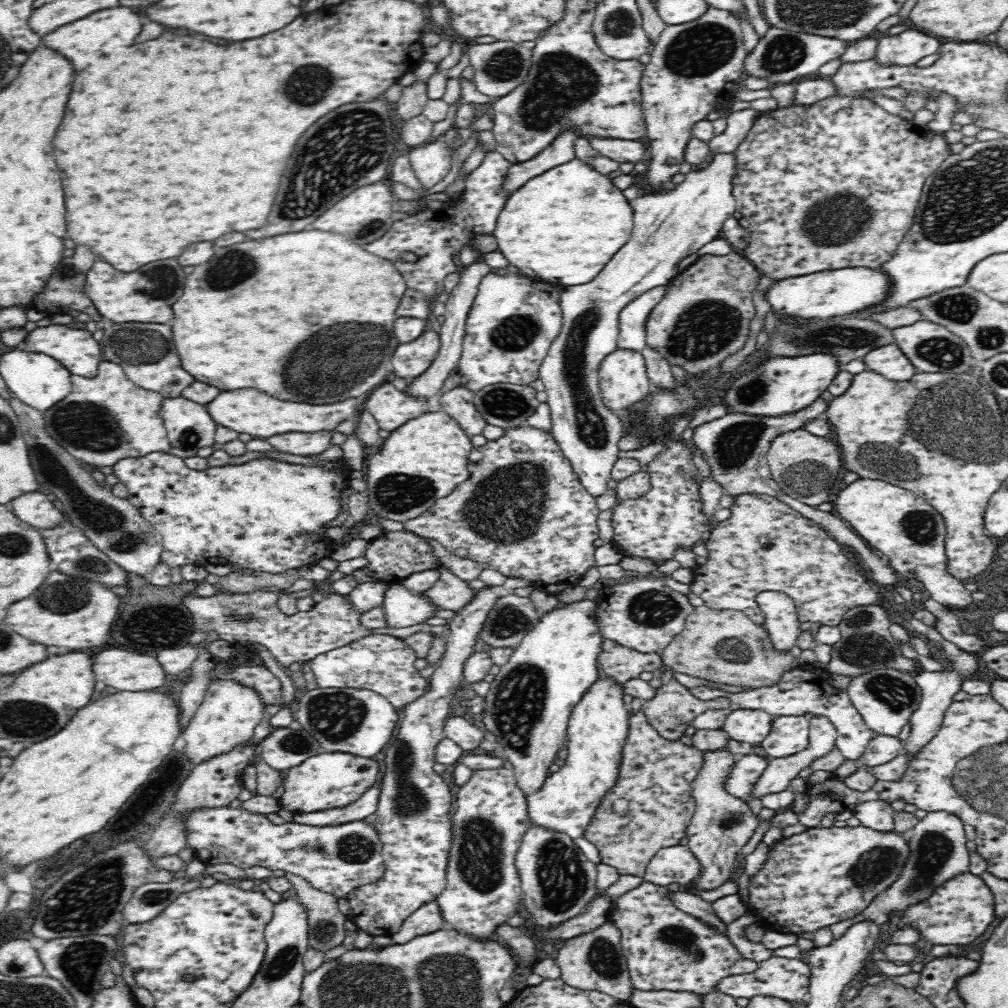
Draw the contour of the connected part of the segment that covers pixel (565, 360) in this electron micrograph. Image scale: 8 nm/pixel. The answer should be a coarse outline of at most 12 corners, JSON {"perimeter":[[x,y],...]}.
{"perimeter":[[735,152],[632,199],[634,232],[560,296],[539,379],[582,486],[608,490],[622,417],[600,364],[619,312],[735,212]]}

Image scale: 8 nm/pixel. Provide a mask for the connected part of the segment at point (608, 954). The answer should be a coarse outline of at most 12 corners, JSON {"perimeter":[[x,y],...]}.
{"perimeter":[[612,923],[566,939],[561,980],[630,1004],[636,989]]}

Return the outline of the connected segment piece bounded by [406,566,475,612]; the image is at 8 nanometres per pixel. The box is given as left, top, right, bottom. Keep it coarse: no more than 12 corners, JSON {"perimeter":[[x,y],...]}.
{"perimeter":[[440,566],[440,578],[417,592],[437,609],[456,612],[475,590]]}

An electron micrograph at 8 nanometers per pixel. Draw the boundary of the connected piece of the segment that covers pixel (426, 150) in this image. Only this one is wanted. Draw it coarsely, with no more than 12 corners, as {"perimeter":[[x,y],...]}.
{"perimeter":[[444,140],[411,149],[409,162],[424,190],[452,168]]}

